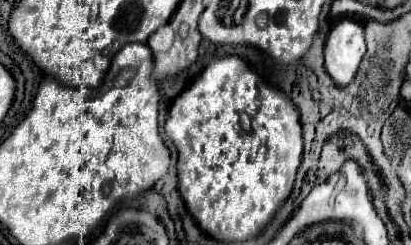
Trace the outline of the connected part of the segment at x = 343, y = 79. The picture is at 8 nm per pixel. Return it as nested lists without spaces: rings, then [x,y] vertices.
[[[342,19],[328,33],[324,49],[324,67],[332,77],[332,81],[340,87],[350,85],[364,53],[366,53],[366,43],[364,43],[362,23],[352,19]]]

